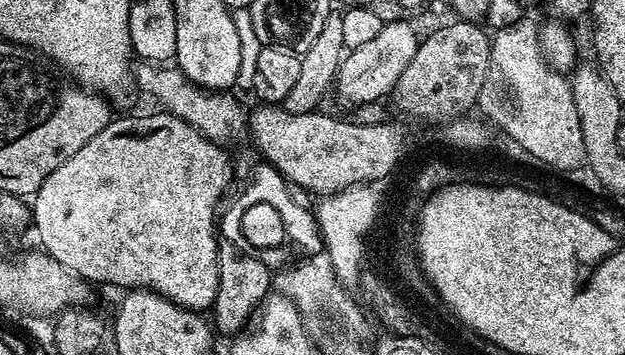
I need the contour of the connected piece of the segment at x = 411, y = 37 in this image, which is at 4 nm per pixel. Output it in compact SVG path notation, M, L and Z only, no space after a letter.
M410 21L402 22L406 23L383 22L374 40L346 52L336 80L336 93L338 89L340 98L357 105L377 104L378 99L385 95L387 98L393 92L396 81L400 81L400 73L408 69L408 61L412 61L420 42L420 35L414 32Z

